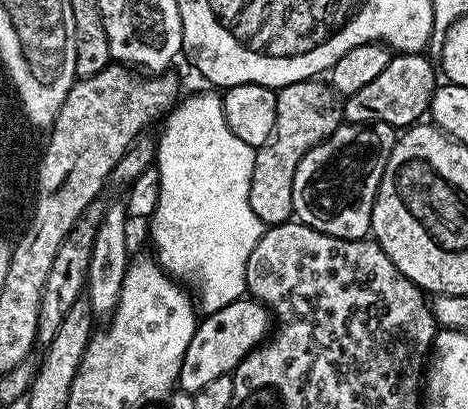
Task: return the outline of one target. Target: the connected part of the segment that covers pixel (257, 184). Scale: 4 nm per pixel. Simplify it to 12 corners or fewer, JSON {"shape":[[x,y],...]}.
{"shape":[[322,79],[275,97],[256,151],[249,206],[265,226],[292,219],[301,158],[344,123]]}

